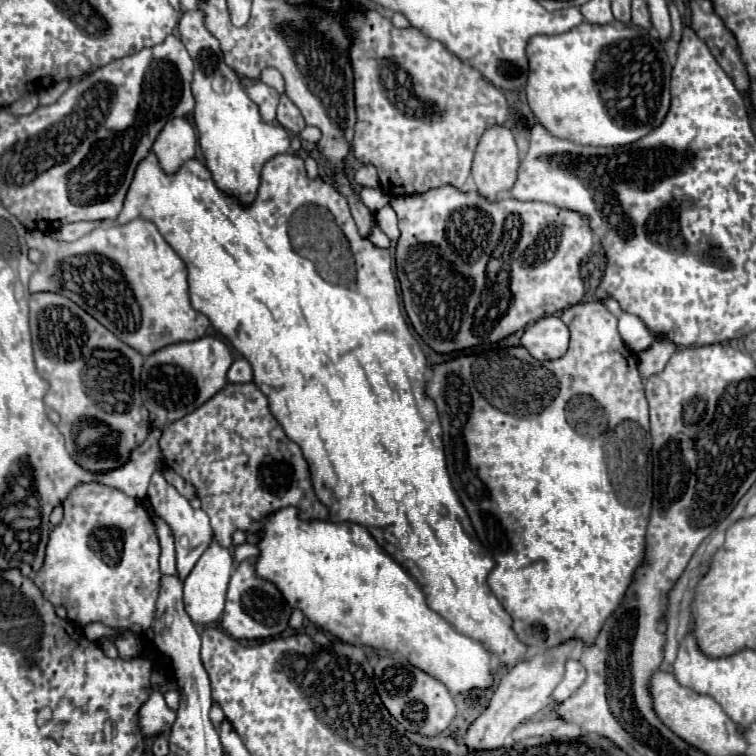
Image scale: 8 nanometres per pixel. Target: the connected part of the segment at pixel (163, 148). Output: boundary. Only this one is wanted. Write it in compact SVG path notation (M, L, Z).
M186 118L166 122L152 146L152 152L158 156L160 168L166 174L176 174L186 160L194 158L196 152L196 134L190 122Z

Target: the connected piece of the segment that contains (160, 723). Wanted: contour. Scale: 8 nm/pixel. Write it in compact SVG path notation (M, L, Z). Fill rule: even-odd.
M152 692L140 710L140 730L146 736L168 734L174 724L174 718L176 712L168 708L164 696L160 692Z

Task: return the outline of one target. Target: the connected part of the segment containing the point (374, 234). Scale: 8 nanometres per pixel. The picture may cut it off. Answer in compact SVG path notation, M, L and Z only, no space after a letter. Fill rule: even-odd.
M378 226L372 228L372 232L370 232L370 242L372 242L374 246L378 246L378 248L388 248L388 246L390 246L388 236L386 236Z

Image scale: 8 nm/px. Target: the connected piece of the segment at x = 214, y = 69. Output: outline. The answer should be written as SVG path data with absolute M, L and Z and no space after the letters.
M200 10L184 12L180 20L180 38L194 60L194 122L206 168L218 190L230 194L230 198L238 198L242 206L250 206L258 194L262 166L270 158L290 150L290 136L280 124L262 122L258 106L246 96L238 74L226 66L218 40L206 30L204 14Z

